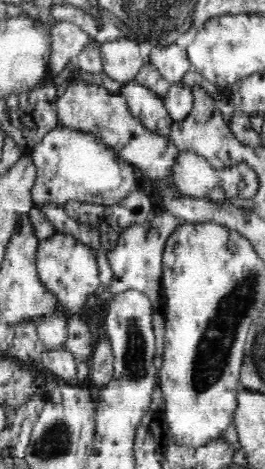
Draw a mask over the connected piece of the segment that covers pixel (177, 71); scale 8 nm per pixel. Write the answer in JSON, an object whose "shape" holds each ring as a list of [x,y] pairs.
{"shape":[[[180,42],[166,46],[152,47],[149,60],[156,65],[160,73],[171,83],[179,83],[190,70],[190,59],[185,45]]]}

